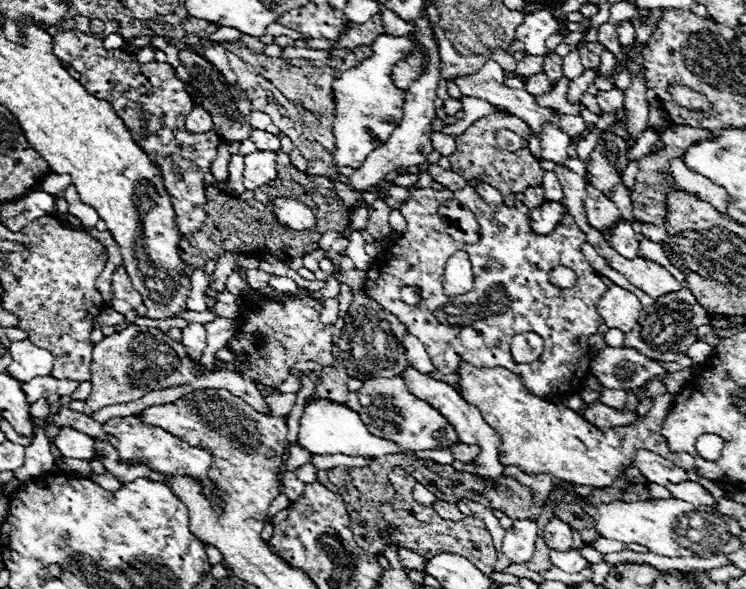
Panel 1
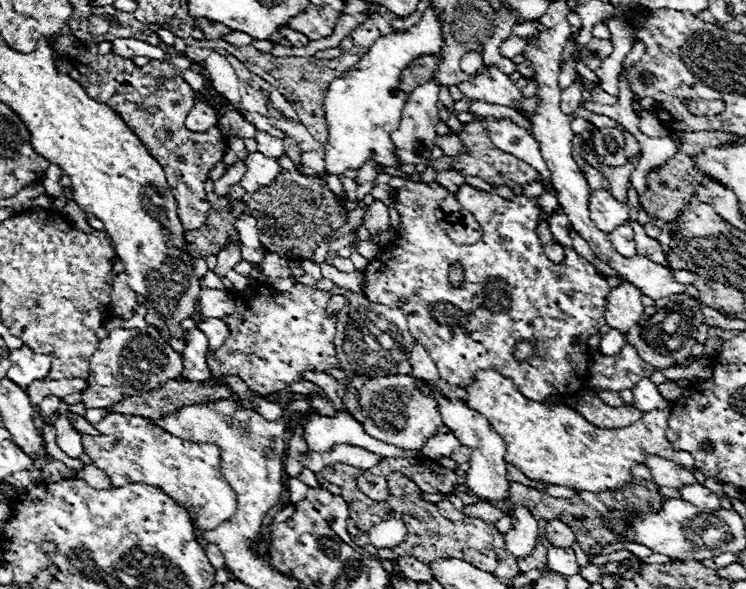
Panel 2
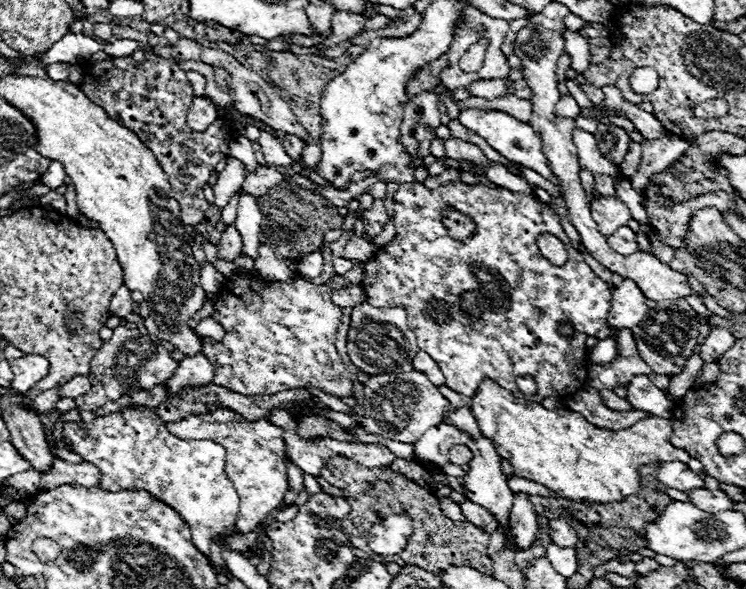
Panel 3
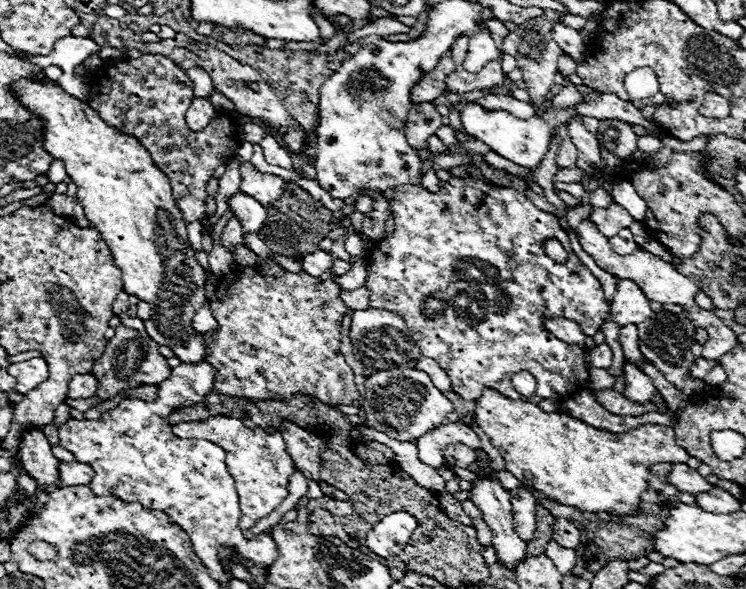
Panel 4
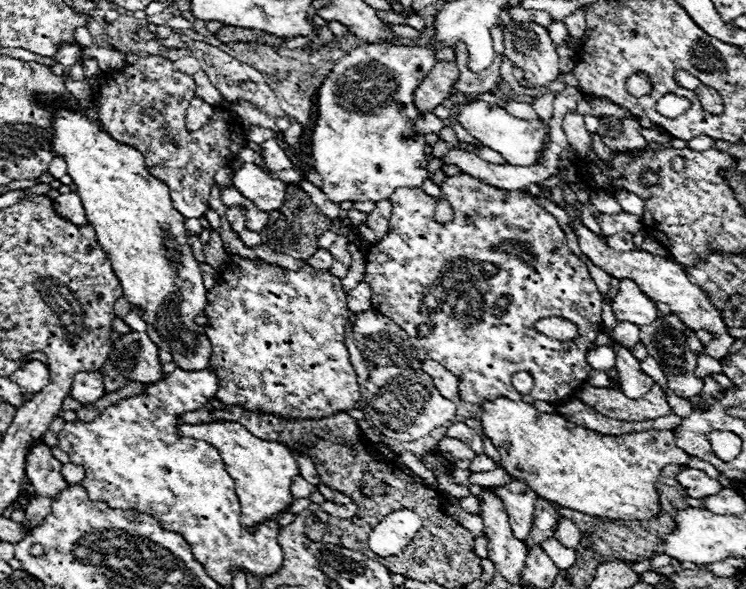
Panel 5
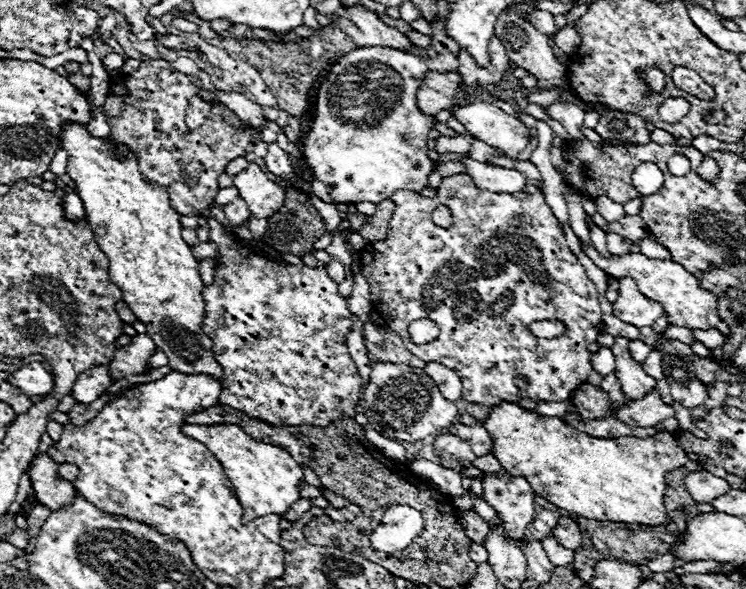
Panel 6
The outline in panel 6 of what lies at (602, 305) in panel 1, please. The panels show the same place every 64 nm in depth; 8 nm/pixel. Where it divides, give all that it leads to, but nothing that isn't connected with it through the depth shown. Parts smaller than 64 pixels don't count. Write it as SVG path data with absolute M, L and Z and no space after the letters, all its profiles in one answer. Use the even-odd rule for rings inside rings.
M620 278L618 282L620 282L620 290L618 290L620 294L618 300L614 302L616 318L636 328L642 328L642 326L652 326L664 314L662 304L642 296L632 278Z

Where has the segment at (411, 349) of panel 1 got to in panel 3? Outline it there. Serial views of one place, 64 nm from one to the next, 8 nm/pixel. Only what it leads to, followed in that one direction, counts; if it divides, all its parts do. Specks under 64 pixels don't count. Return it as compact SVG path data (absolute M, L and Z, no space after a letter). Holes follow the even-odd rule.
M420 350L420 352L414 356L412 364L414 364L414 370L416 370L416 372L424 372L424 374L428 376L428 380L432 380L432 384L436 384L436 386L446 384L444 374L440 372L438 364L436 364L436 362L426 354L426 352L422 352L422 350Z

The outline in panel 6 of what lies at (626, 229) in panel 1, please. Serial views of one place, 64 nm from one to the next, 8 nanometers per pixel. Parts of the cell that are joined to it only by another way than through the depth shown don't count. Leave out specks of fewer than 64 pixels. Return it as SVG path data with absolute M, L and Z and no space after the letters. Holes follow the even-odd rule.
M608 232L606 238L608 238L608 252L612 252L612 254L624 254L632 246L632 242L628 242L626 238L622 238L618 234L612 234L612 232Z

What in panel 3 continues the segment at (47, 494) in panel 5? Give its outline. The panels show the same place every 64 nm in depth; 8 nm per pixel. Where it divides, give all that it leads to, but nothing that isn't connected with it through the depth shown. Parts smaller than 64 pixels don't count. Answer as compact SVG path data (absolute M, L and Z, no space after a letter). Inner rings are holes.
M2 396L2 416L8 422L12 434L10 442L34 470L48 472L56 456L50 450L42 422L36 418L34 412L24 410L20 402L22 396Z

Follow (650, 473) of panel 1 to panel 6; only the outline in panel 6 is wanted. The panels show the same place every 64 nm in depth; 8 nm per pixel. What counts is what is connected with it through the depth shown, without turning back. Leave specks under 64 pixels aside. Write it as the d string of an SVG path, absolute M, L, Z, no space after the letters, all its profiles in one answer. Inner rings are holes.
M704 470L686 474L684 484L686 484L686 490L690 492L690 496L696 502L704 502L704 504L710 504L712 500L724 496L724 492L730 490L730 484L724 478L712 476L710 472L704 472Z

